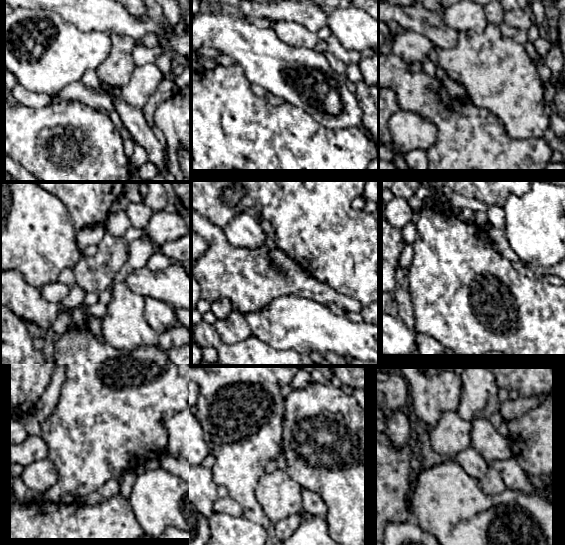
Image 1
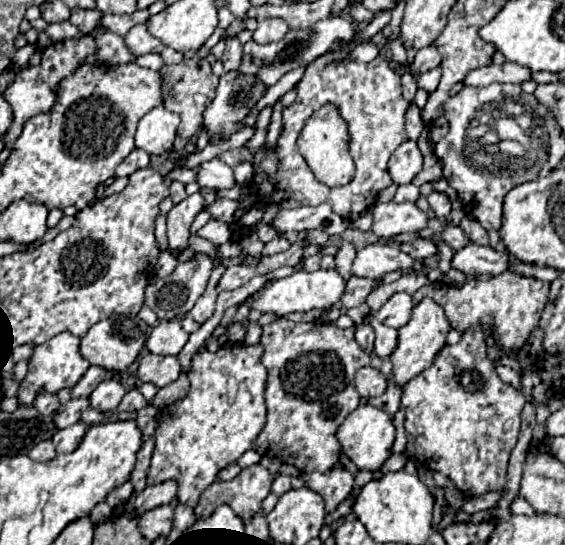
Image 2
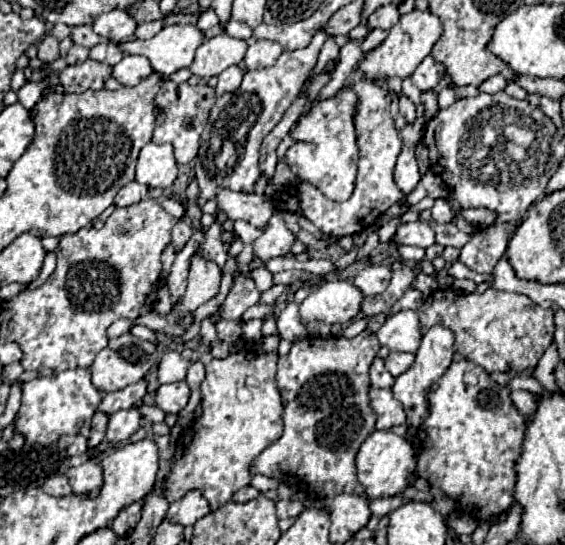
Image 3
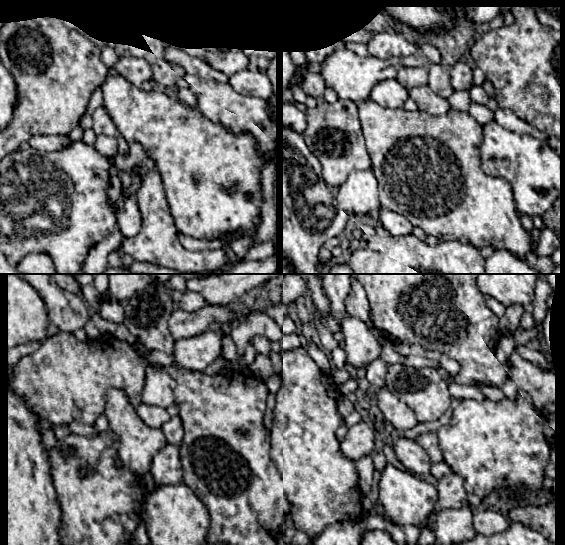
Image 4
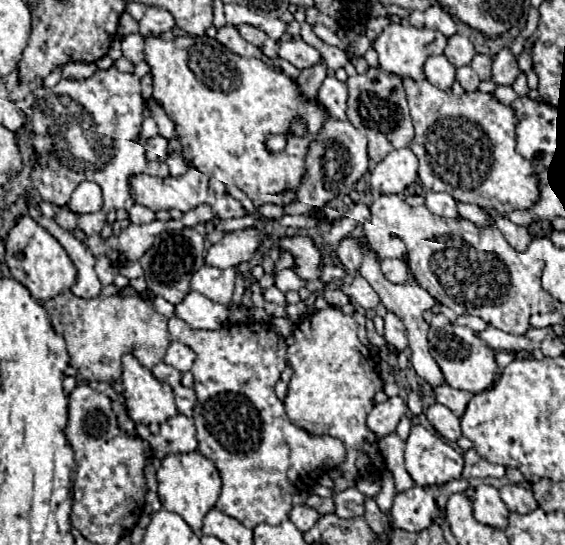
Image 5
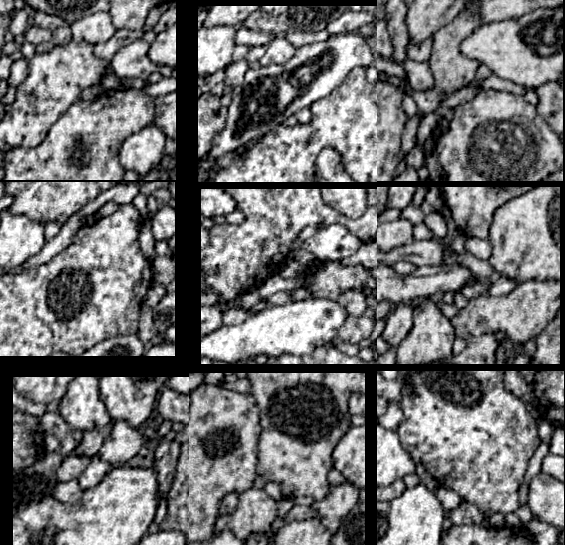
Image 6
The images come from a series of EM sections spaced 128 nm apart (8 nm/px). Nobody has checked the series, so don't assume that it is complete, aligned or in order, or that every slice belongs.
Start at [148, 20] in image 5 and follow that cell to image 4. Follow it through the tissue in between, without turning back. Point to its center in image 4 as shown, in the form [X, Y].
[138, 72]

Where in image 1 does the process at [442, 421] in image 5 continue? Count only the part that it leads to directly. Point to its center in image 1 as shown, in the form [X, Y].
[453, 435]

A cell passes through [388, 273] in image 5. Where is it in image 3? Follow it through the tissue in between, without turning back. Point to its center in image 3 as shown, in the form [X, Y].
[181, 233]

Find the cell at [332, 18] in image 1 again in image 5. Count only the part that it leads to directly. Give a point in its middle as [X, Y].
[402, 51]

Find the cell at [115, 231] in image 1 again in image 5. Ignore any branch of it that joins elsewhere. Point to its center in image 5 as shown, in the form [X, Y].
[138, 214]

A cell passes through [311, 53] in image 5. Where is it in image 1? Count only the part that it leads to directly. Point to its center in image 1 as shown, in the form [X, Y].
[294, 34]

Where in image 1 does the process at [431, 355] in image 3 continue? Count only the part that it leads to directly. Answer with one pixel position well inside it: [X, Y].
[124, 327]

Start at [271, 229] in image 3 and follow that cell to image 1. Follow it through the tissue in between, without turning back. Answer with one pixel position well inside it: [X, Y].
[244, 232]

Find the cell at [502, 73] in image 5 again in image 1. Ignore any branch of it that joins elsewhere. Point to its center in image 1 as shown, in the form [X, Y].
[519, 20]

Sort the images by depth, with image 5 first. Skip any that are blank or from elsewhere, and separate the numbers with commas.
5, 4, 3, 2, 6, 1

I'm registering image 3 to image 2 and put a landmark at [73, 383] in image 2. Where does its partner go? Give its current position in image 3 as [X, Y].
[83, 413]

